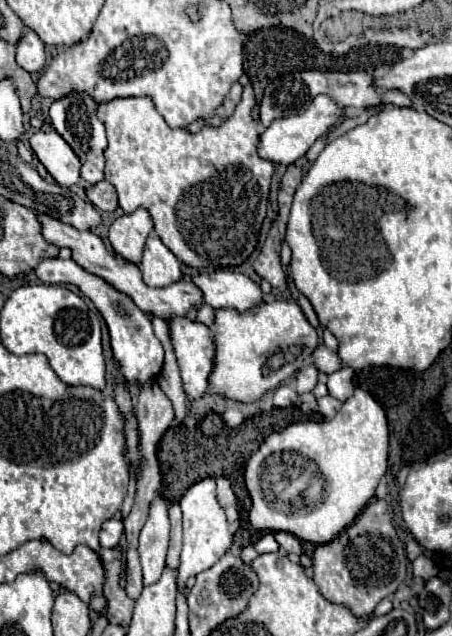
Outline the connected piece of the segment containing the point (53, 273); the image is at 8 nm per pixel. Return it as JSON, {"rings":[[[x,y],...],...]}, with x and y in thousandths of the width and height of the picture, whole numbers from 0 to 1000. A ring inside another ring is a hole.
{"rings":[[[95,407],[82,420],[77,420],[77,432],[95,442],[95,445],[122,445],[122,448],[170,448],[179,454],[179,461],[188,461],[210,483],[219,486],[219,492],[228,495],[237,514],[241,514],[241,527],[246,527],[246,549],[254,564],[268,574],[268,586],[272,596],[281,602],[321,602],[334,593],[347,593],[356,586],[361,577],[361,546],[352,539],[352,533],[338,524],[330,495],[316,492],[281,464],[263,461],[254,451],[246,451],[237,442],[228,442],[215,432],[192,429],[188,423],[179,423],[162,407]]]}

